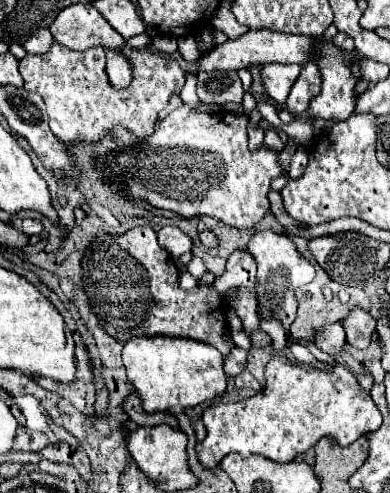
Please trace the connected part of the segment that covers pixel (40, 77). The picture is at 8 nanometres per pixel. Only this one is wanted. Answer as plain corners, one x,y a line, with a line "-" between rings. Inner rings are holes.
54,42
46,54
28,54
20,62
20,74
24,78
24,88
44,98
50,130
58,140
66,144
94,144
112,134
116,126
144,140
154,132
158,112
182,90
186,74
172,56
150,52
148,48
126,48
126,58
132,66
132,82
124,90
114,90
114,86
110,86
104,50
98,46
86,52
74,52

